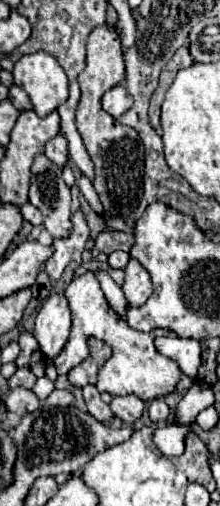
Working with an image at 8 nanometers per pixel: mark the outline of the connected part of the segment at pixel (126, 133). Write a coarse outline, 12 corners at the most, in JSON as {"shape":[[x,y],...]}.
{"shape":[[120,31],[90,33],[76,127],[94,189],[126,217],[142,199],[144,145],[102,109],[126,79]]}

